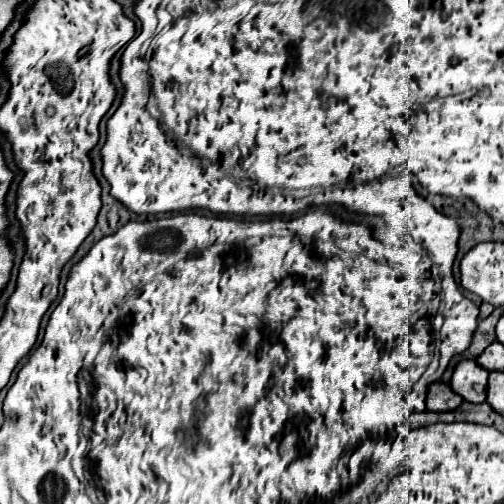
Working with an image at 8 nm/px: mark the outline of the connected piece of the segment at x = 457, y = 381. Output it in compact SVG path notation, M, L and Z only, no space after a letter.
M462 360L454 374L452 374L452 382L450 382L452 390L456 394L460 394L466 402L472 404L482 404L486 402L486 386L488 386L488 372L482 372L482 368L478 368L476 360Z

